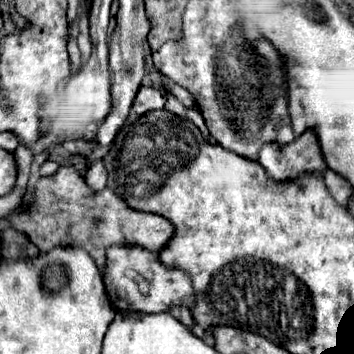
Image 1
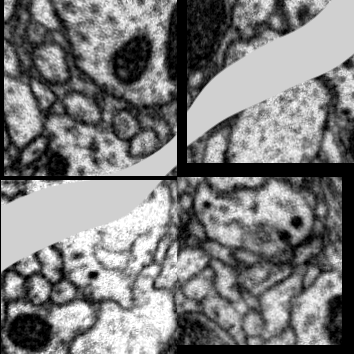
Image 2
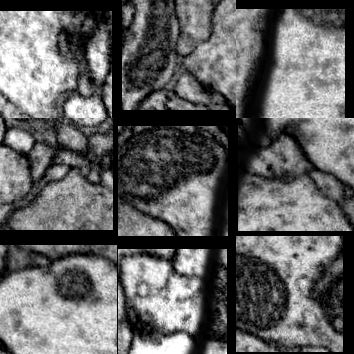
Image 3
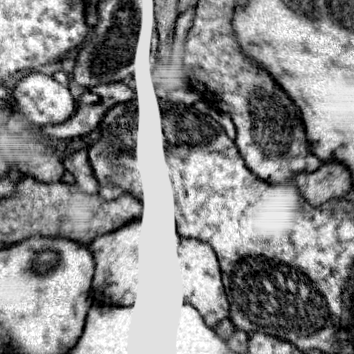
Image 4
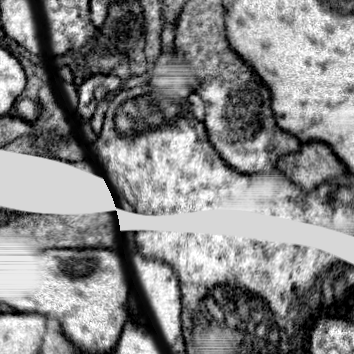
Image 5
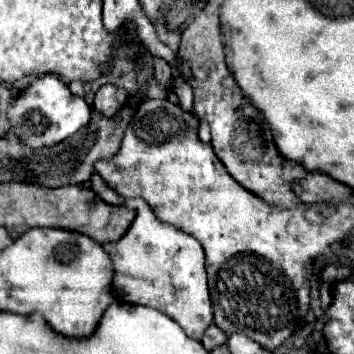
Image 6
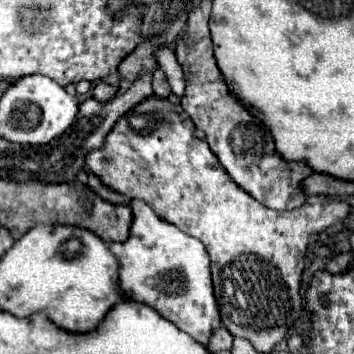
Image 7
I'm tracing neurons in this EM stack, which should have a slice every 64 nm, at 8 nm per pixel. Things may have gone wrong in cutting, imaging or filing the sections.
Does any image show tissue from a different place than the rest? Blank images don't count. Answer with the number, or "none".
2

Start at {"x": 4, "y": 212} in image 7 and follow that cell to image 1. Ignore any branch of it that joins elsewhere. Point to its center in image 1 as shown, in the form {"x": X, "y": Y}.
{"x": 69, "y": 211}

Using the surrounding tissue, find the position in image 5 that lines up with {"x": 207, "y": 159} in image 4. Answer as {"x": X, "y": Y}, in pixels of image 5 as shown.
{"x": 174, "y": 145}

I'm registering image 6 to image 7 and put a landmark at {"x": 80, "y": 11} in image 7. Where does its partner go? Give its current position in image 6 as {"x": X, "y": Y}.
{"x": 80, "y": 7}

